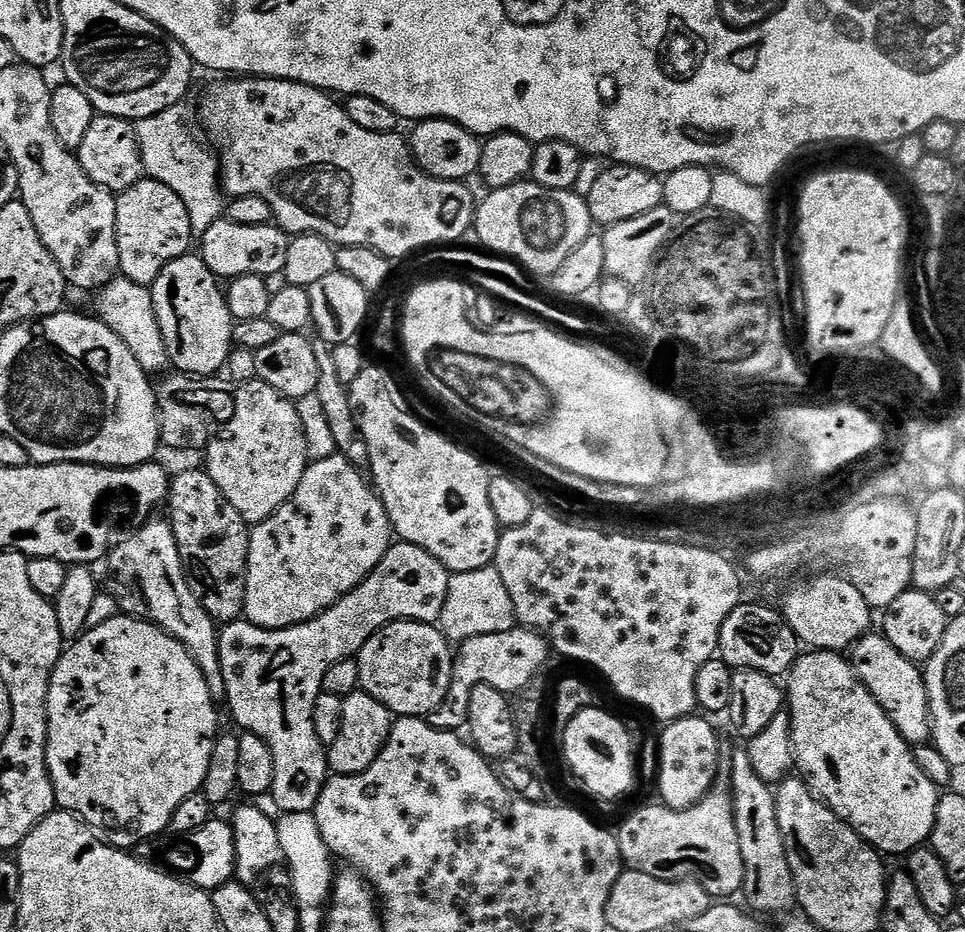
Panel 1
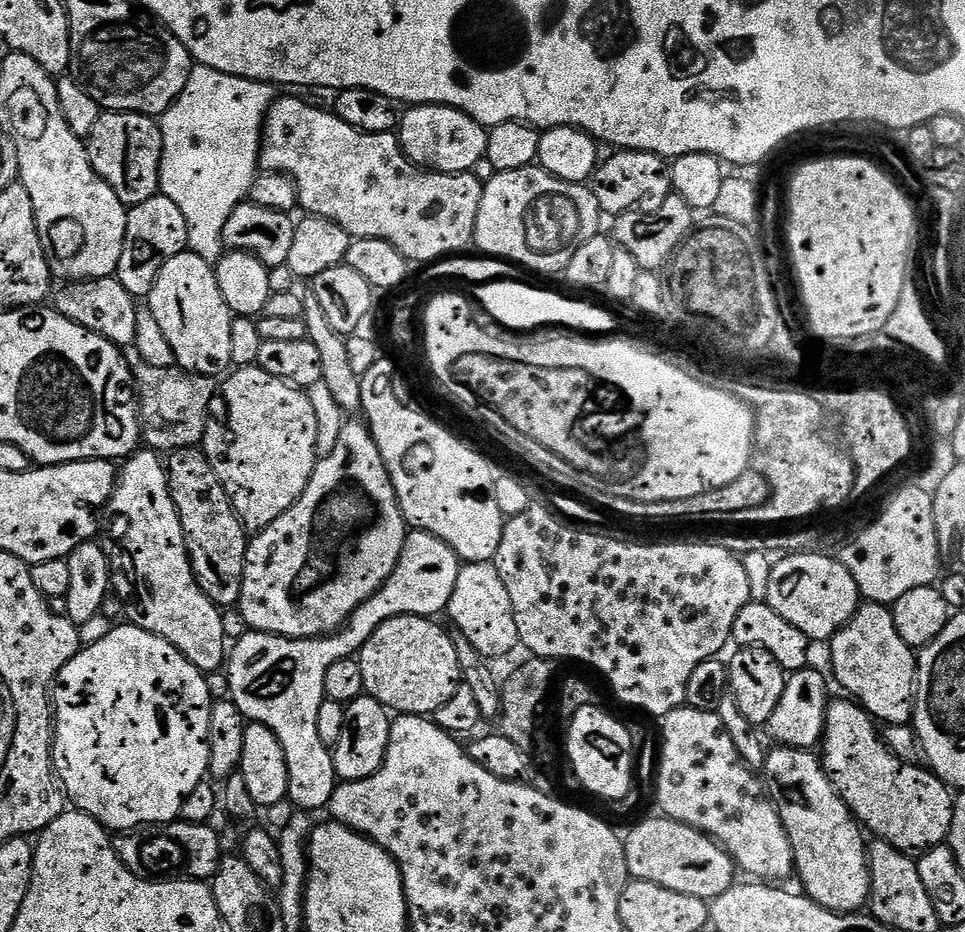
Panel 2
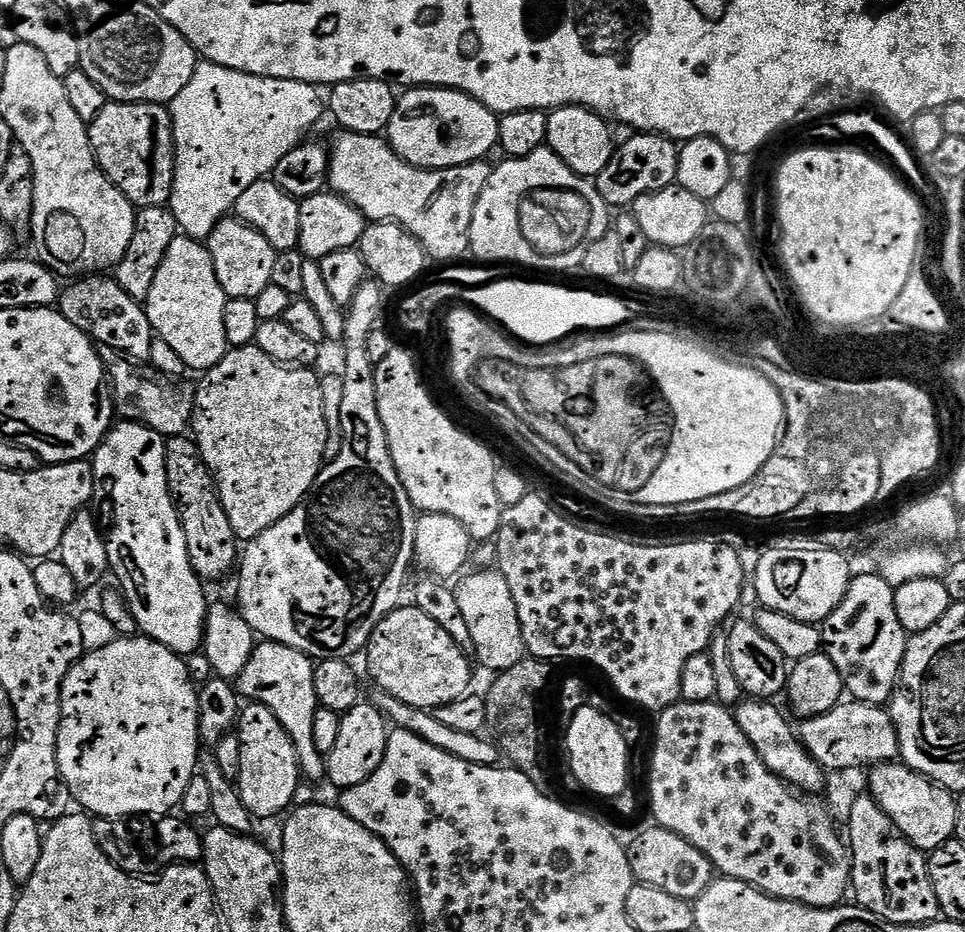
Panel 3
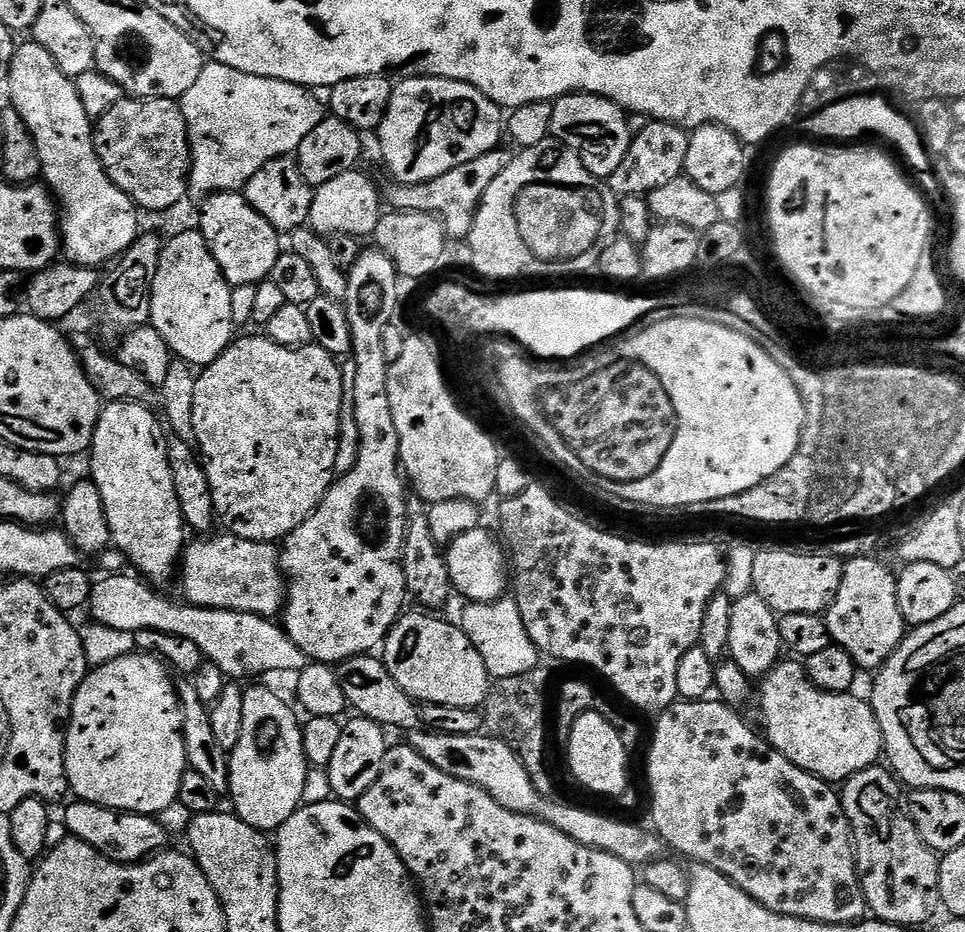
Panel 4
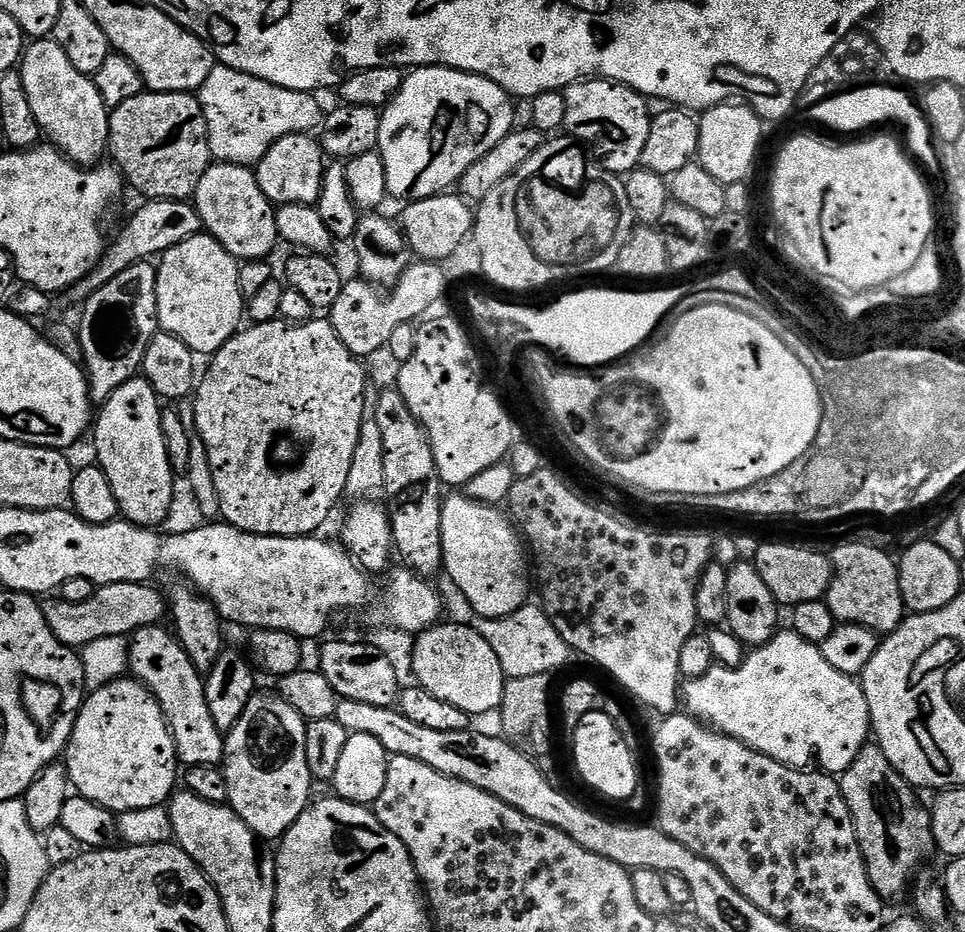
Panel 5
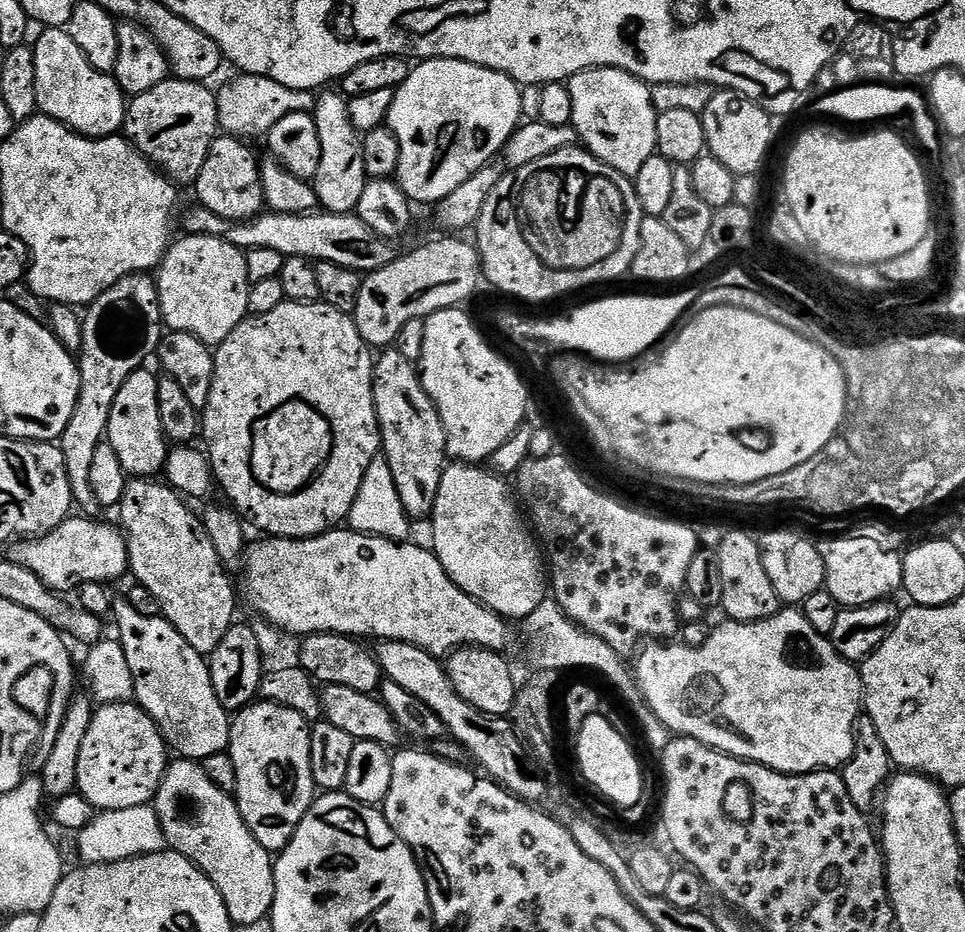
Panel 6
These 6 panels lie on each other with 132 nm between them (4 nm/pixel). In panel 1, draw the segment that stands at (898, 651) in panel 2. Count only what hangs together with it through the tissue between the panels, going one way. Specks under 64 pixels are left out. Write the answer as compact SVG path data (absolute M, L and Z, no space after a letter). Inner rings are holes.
M873 630L850 649L850 663L856 676L870 690L874 702L886 710L890 722L902 734L909 746L929 743L932 738L932 715L928 709L926 682L921 665L915 664L906 654L898 654L894 646L879 631Z

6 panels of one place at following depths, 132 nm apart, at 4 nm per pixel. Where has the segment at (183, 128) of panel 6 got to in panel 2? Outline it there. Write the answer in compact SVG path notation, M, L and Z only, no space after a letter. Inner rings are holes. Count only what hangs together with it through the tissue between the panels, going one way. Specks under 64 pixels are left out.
M101 111L98 123L86 138L88 157L94 170L118 194L118 198L127 209L146 202L146 198L154 198L160 192L160 163L162 162L162 134L160 125L153 117L144 116L141 112L109 112Z

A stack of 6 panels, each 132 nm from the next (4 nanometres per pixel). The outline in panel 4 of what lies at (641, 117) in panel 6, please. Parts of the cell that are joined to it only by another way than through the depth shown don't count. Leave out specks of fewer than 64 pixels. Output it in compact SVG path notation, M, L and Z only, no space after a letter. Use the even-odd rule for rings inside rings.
M569 94L555 101L552 109L552 136L578 153L590 174L606 178L622 166L622 158L626 158L626 150L630 150L634 135L634 128L628 125L629 113L623 108L604 96Z

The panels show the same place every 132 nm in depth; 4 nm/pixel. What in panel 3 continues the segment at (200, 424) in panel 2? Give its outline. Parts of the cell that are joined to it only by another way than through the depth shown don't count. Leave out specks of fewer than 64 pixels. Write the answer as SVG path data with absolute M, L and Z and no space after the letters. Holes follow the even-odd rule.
M100 348L99 353L117 417L150 426L150 430L166 438L185 435L191 429L192 411L196 405L196 397L191 387L187 388L180 384L184 382L162 374L157 368L133 362L113 348Z

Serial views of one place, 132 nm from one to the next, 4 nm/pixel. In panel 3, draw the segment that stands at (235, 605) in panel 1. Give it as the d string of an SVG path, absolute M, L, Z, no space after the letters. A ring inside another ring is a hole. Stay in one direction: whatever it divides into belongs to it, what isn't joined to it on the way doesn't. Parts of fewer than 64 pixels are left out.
M191 435L167 437L164 449L166 450L168 489L171 490L172 498L176 502L176 513L180 516L182 530L186 534L186 546L190 554L192 569L196 571L201 581L220 580L231 568L233 571L237 567L238 541L234 534L234 526L230 526L230 518L226 518L226 510L220 501L220 492L216 489L216 479L212 477L212 471L206 466L200 448Z

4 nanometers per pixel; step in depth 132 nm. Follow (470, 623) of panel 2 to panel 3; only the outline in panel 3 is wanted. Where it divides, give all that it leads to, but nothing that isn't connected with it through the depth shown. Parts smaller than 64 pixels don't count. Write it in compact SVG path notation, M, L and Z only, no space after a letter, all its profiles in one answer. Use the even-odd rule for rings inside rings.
M500 571L470 572L459 581L460 585L455 585L458 606L466 618L470 638L474 638L475 659L480 659L481 666L489 668L492 674L499 674L510 670L510 666L518 666L518 662L526 656L522 626L518 622L518 610L514 606L514 594L510 594L510 586L506 586L506 578Z

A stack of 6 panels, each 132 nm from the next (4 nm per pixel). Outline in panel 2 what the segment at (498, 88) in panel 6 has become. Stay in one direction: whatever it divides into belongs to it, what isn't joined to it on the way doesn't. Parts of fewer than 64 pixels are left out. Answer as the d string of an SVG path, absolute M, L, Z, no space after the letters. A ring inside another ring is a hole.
M417 104L409 107L400 117L398 125L398 135L400 146L404 150L405 156L413 164L420 165L425 170L434 172L472 172L475 164L485 159L488 154L488 134L489 129L480 124L474 118L470 118L464 112L459 112L457 108L450 108L446 104Z

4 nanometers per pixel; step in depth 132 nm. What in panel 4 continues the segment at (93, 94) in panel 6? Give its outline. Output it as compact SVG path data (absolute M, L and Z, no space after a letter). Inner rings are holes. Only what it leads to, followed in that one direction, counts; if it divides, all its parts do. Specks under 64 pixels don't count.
M27 43L16 49L6 87L11 107L24 119L38 146L42 180L58 205L62 221L63 255L67 263L83 268L111 265L141 235L141 213L136 203L114 186L98 158L94 122L82 106L75 79L62 74L58 62L46 54L42 45Z

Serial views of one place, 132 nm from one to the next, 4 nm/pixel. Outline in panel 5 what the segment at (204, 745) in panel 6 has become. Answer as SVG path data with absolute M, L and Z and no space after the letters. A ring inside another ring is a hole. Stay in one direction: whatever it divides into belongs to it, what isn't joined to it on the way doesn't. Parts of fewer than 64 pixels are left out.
M164 626L139 628L130 637L130 672L144 684L160 703L162 714L174 738L176 755L181 765L193 768L207 764L219 765L224 758L225 733L214 726L210 706L206 706L205 677L196 669L179 640Z

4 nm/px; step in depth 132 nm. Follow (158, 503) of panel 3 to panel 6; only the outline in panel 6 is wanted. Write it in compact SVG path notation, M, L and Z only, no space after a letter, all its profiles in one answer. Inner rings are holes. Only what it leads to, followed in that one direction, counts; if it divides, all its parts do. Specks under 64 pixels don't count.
M147 367L132 372L130 378L118 390L114 406L110 410L110 422L106 442L114 446L114 454L129 478L152 478L163 469L168 456L169 441L164 438L162 422L158 419L158 376Z

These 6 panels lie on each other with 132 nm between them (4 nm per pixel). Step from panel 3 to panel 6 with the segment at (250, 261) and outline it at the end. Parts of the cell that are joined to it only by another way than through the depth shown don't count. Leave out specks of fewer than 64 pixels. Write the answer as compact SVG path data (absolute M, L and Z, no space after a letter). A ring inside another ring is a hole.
M231 134L217 135L215 142L210 146L210 154L206 154L206 162L198 174L194 191L199 203L206 210L218 214L218 218L227 220L251 220L253 216L259 216L265 207L264 195L262 194L262 182L260 181L260 164L256 156L247 148L243 139Z

